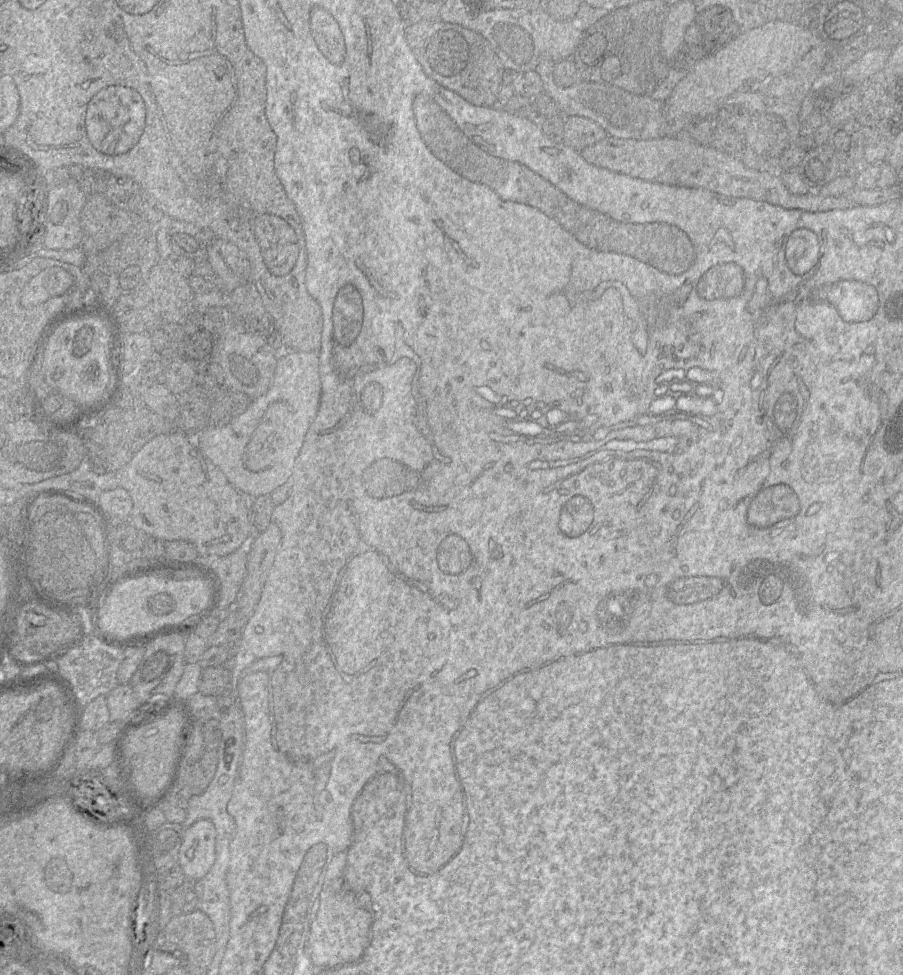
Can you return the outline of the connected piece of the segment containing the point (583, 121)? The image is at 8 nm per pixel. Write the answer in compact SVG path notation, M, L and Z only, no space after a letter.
M564 116L563 144L581 152L584 148L605 139L608 133L595 121L584 116Z

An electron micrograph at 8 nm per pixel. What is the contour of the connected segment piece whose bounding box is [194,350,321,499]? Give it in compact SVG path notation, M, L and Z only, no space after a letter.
M284 350L267 392L252 398L248 408L229 424L206 427L194 437L195 443L245 497L270 495L292 475L304 437L318 411L320 395L318 354Z

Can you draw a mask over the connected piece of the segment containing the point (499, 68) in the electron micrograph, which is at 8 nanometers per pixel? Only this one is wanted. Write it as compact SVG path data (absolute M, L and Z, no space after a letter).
M440 19L407 25L405 37L426 75L472 104L492 107L502 86L504 65L488 40L476 31Z

